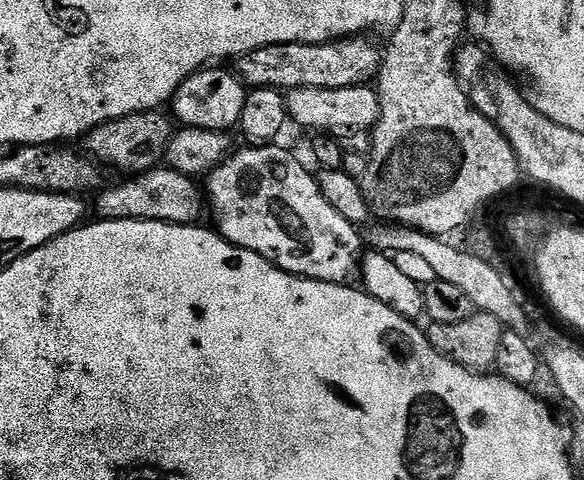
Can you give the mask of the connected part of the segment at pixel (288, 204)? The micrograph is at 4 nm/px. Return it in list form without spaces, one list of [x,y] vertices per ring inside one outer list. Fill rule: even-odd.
[[[282,144],[244,146],[240,151],[233,151],[214,171],[208,173],[206,183],[206,208],[210,220],[212,216],[211,223],[223,240],[266,258],[283,272],[305,276],[308,280],[347,285],[351,281],[348,279],[361,271],[361,229],[342,218],[342,214],[326,202],[316,176],[308,173],[299,158]]]

